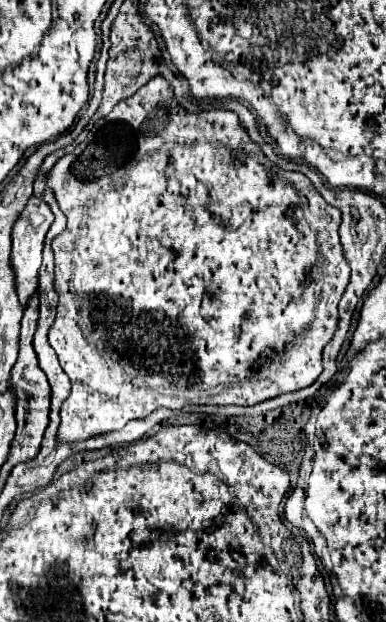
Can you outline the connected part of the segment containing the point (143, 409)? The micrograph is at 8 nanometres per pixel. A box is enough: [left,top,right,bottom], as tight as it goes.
[46,76,350,442]

